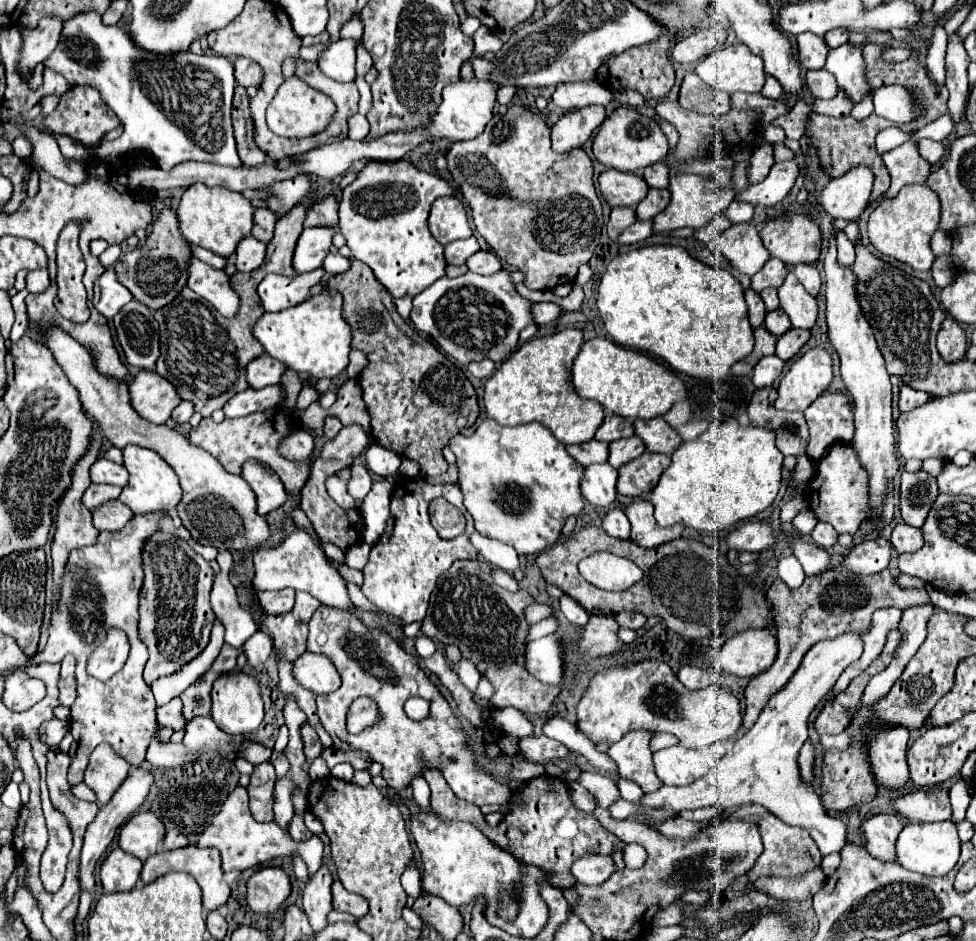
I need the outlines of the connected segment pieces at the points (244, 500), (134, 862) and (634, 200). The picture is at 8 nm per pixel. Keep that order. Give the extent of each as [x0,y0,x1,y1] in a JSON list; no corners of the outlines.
[[40,325,270,551],[100,847,142,893],[600,169,648,207]]

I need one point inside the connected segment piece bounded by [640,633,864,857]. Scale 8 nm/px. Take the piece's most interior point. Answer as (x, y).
(763, 768)

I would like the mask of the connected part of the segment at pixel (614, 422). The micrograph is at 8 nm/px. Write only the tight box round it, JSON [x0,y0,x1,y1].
[596,415,634,443]

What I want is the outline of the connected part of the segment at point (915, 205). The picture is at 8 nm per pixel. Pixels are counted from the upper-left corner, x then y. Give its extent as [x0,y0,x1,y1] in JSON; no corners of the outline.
[868,185,940,271]

